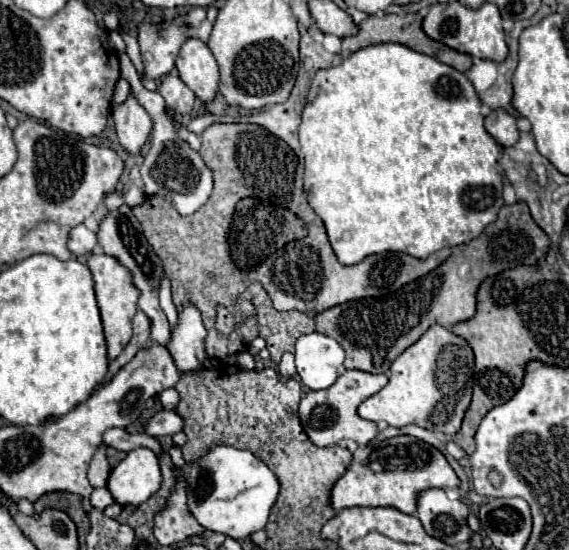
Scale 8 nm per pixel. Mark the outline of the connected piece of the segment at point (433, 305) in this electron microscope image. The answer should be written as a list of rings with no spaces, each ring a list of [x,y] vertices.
[[[515,202],[511,206],[501,206],[499,216],[491,222],[475,240],[469,244],[461,244],[451,248],[449,260],[435,268],[433,272],[425,274],[419,280],[413,280],[399,288],[389,298],[365,298],[365,300],[351,300],[339,306],[333,306],[317,316],[307,316],[305,312],[289,310],[279,312],[273,308],[267,292],[259,282],[253,282],[241,296],[239,302],[249,300],[257,310],[259,322],[259,336],[267,342],[271,352],[271,360],[279,362],[285,352],[293,352],[295,340],[307,332],[325,332],[327,336],[335,338],[347,352],[345,368],[365,370],[365,372],[387,372],[391,362],[411,344],[415,344],[429,326],[441,324],[445,328],[453,326],[455,322],[469,320],[475,314],[477,306],[477,288],[489,276],[501,274],[509,268],[517,268],[523,264],[537,264],[541,258],[547,256],[549,250],[549,236],[535,224],[531,218],[529,206],[525,202]]]

